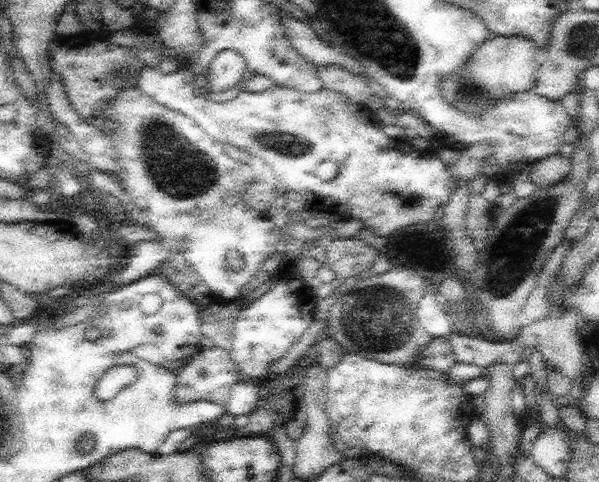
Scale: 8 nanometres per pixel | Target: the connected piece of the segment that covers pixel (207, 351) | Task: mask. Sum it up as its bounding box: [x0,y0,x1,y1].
[174,345,242,404]

